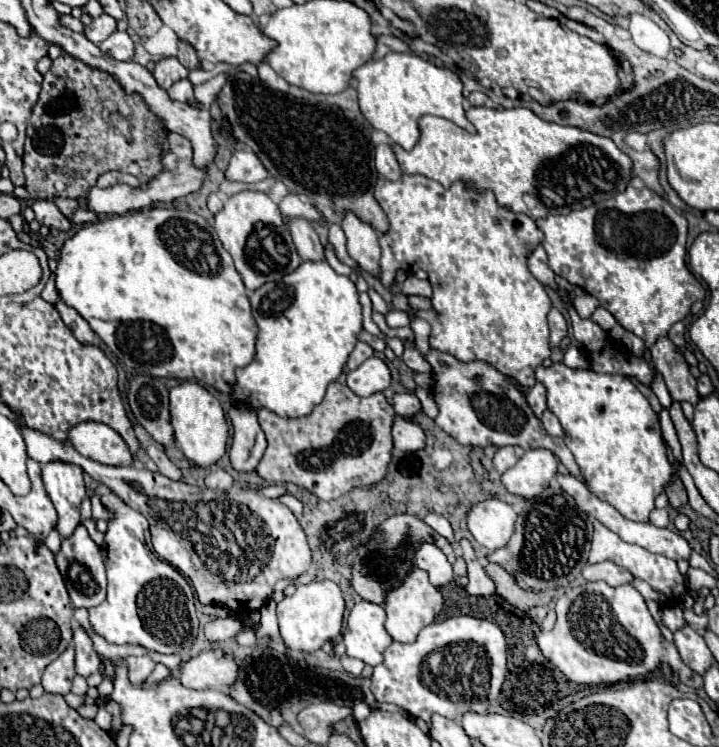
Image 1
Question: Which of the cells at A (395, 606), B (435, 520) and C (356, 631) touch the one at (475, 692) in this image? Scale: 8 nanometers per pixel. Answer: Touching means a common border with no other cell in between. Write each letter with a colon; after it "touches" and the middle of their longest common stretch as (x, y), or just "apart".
A: touches (417, 633)
B: apart
C: touches (383, 655)

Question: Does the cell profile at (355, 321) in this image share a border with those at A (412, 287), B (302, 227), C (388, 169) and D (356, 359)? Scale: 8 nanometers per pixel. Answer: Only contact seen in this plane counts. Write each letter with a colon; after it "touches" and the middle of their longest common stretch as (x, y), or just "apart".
A: apart
B: touches (312, 260)
C: apart
D: touches (350, 352)

